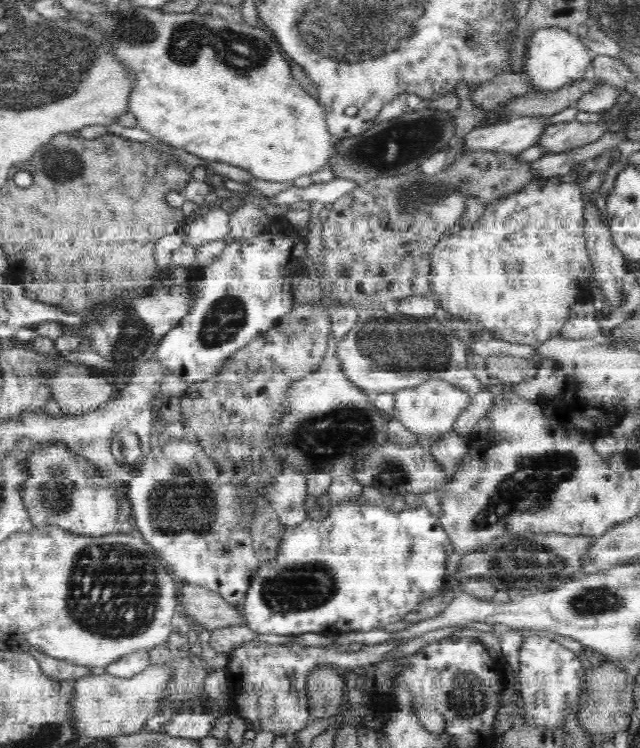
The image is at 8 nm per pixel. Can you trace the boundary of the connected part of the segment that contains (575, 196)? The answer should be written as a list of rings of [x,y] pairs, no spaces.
[[[606,170],[604,172],[590,171],[583,179],[570,182],[570,184],[556,183],[548,178],[541,178],[538,181],[538,186],[530,186],[530,190],[526,190],[526,192],[512,194],[500,201],[494,201],[492,204],[486,205],[484,214],[478,224],[467,229],[462,228],[458,233],[450,232],[434,247],[431,254],[431,268],[428,274],[428,282],[430,284],[429,290],[435,296],[437,304],[449,311],[454,318],[461,319],[462,322],[468,322],[474,327],[475,333],[485,336],[487,331],[491,331],[494,339],[539,347],[542,342],[545,342],[551,336],[559,334],[562,327],[570,320],[573,306],[591,299],[589,290],[593,278],[593,268],[589,261],[587,238],[585,235],[587,225],[585,217],[587,203],[585,196],[600,189],[604,180],[606,180]]]

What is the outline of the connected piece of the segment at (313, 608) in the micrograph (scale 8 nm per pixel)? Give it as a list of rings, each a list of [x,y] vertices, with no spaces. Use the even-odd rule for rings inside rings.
[[[362,495],[355,496],[353,499],[340,498],[337,502],[331,501],[331,506],[322,520],[316,520],[316,518],[309,518],[307,516],[299,524],[286,528],[276,560],[259,563],[258,570],[256,570],[256,574],[252,577],[246,596],[241,603],[242,612],[247,618],[247,625],[252,630],[261,632],[262,634],[296,636],[305,632],[316,632],[324,636],[336,637],[344,633],[382,630],[384,626],[388,626],[392,622],[404,620],[405,616],[413,613],[421,605],[422,601],[436,596],[446,588],[449,570],[453,565],[450,564],[450,558],[454,558],[455,560],[456,557],[452,552],[455,552],[455,548],[448,533],[446,533],[446,529],[442,527],[440,521],[438,521],[438,517],[424,506],[407,506],[402,510],[393,510],[386,506],[384,502],[374,504]]]

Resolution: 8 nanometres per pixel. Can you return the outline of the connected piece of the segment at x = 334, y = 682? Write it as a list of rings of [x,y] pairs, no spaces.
[[[318,668],[316,672],[312,672],[308,677],[305,688],[310,718],[315,720],[343,713],[343,710],[340,708],[340,704],[342,704],[342,688],[344,688],[344,683],[341,672],[331,670],[330,668]]]

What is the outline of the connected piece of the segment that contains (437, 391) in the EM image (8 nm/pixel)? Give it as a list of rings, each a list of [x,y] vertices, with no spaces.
[[[428,382],[418,387],[396,391],[395,394],[398,405],[396,419],[416,435],[427,434],[436,438],[441,438],[446,432],[453,430],[454,420],[471,400],[459,388],[446,382]]]

